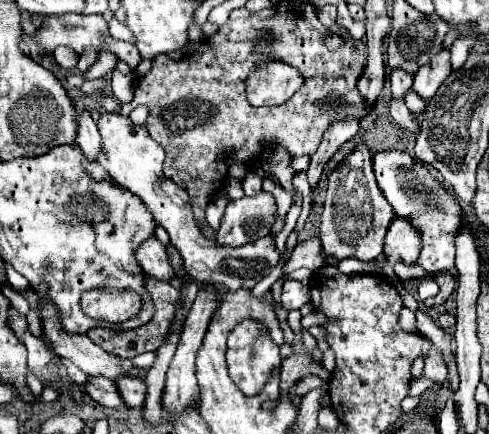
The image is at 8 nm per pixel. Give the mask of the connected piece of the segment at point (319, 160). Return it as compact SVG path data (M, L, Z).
M346 118L346 120L340 120L340 122L332 122L332 126L328 126L328 130L324 132L324 138L316 150L316 154L312 156L312 162L310 162L310 168L306 172L308 176L308 182L312 188L316 188L318 180L320 180L320 174L322 174L322 168L324 164L332 158L332 154L346 142L350 140L360 128L360 122L356 118Z

